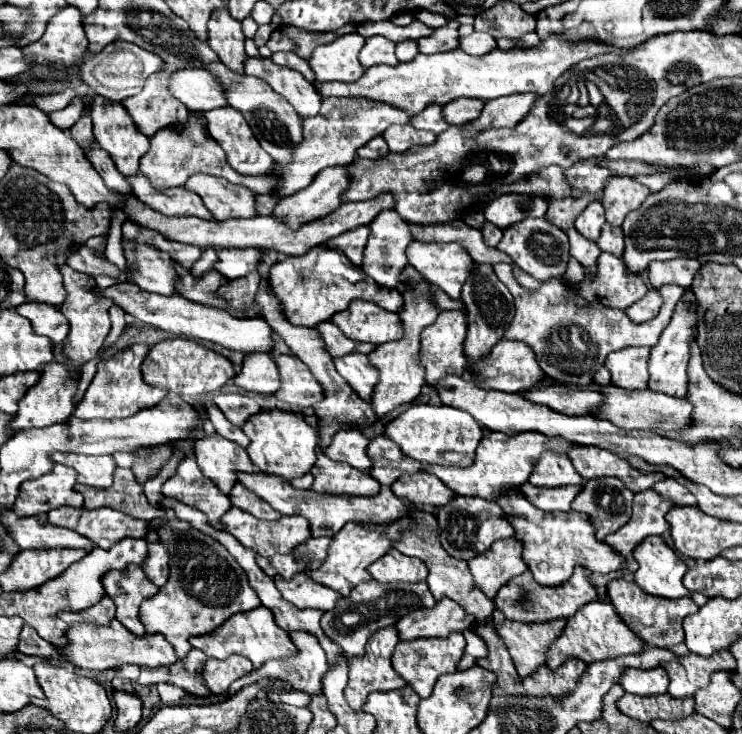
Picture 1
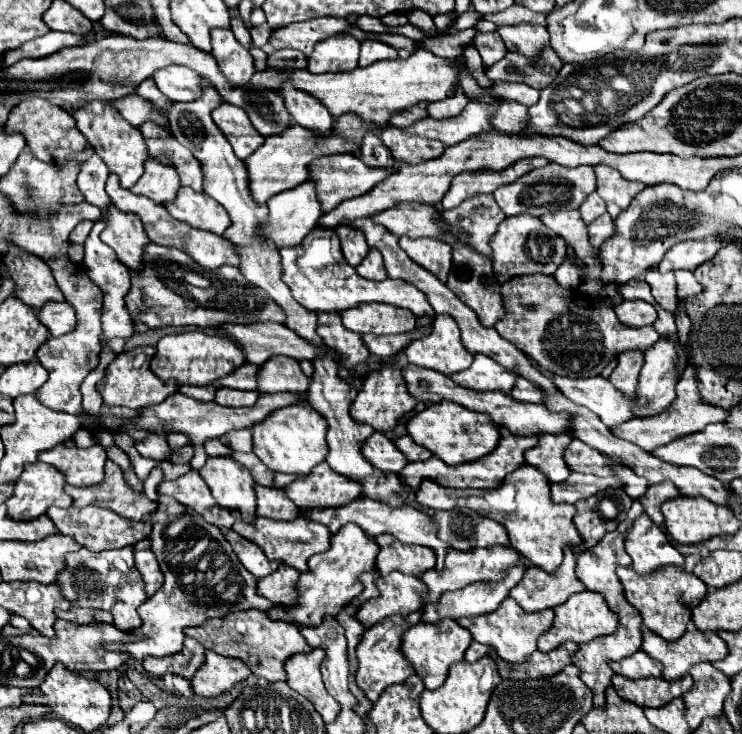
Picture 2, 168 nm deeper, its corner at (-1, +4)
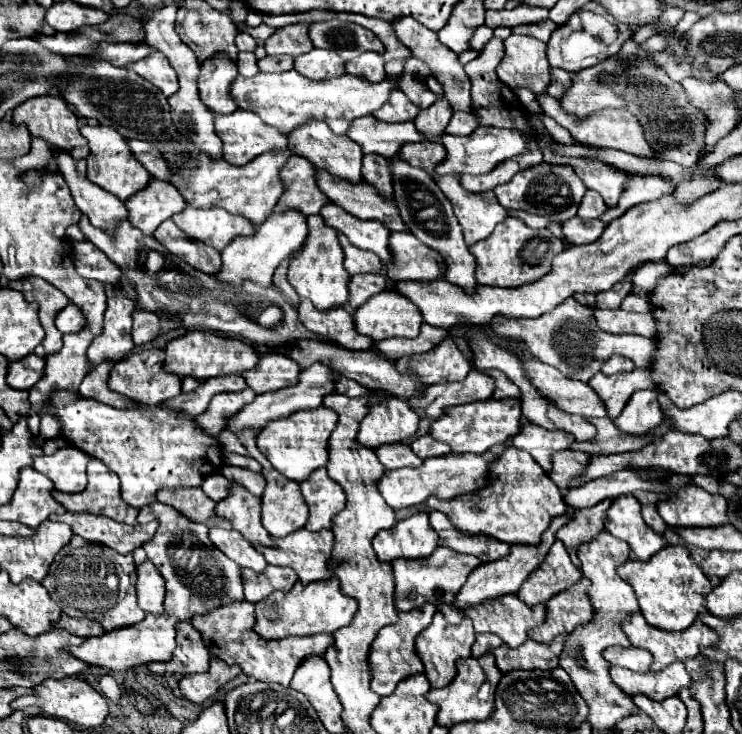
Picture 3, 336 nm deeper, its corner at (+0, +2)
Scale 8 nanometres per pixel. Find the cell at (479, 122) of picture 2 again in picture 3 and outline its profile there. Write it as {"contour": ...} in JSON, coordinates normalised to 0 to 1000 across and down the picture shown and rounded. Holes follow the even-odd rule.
{"contour":[[[503,157],[484,159],[468,181],[478,195],[489,200],[489,208],[508,208],[516,214],[532,214],[538,203],[551,192],[570,192],[573,184],[559,168],[522,168]]]}

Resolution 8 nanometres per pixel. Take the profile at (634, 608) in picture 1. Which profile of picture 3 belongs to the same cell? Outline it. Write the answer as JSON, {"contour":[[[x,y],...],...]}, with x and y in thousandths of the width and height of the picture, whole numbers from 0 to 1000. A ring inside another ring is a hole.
{"contour":[[[899,743],[894,751],[888,751],[888,756],[880,756],[872,767],[848,762],[832,778],[853,800],[869,846],[885,857],[907,862],[923,860],[939,843],[942,830],[950,822],[950,808],[961,802],[953,783],[947,783],[945,772],[931,764],[929,751],[918,743]]]}

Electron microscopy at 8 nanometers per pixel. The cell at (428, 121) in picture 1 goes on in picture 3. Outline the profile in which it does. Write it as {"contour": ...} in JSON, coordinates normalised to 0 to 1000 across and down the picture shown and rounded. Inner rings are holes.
{"contour":[[[532,124],[532,129],[527,129],[527,135],[511,151],[505,151],[505,159],[524,168],[543,168],[543,165],[557,165],[562,154],[565,146],[557,143],[543,124]]]}

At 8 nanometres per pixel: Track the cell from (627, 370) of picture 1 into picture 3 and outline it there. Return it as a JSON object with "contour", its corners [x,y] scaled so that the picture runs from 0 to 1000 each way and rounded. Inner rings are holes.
{"contour":[[[853,503],[853,505],[829,508],[829,511],[807,508],[794,519],[794,525],[813,544],[821,560],[821,568],[829,571],[858,530],[885,530],[877,508],[880,508],[877,503]]]}

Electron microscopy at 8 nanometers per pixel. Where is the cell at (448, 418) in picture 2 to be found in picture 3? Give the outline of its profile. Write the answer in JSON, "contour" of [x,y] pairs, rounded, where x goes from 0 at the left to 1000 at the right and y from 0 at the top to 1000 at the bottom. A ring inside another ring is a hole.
{"contour":[[[656,544],[646,549],[629,549],[600,557],[600,563],[584,574],[578,593],[608,609],[611,617],[654,617],[667,606],[678,606],[686,595],[697,593],[702,582],[702,554],[697,544]]]}

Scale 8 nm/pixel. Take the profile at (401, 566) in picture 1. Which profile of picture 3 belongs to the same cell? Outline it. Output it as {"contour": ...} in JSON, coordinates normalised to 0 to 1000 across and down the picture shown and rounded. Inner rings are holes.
{"contour":[[[562,699],[535,710],[532,718],[511,723],[503,734],[503,748],[513,767],[532,762],[570,762],[589,745],[589,726],[575,710],[575,699]]]}

